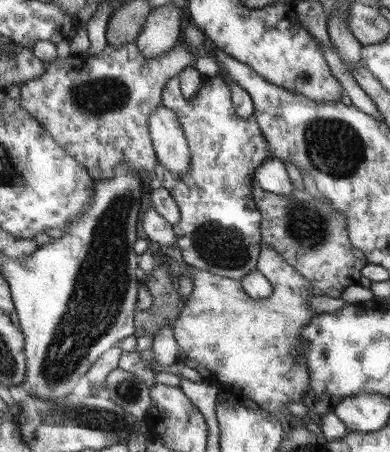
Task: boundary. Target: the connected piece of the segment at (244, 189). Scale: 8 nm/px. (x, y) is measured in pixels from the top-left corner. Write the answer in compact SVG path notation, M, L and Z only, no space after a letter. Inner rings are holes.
M219 72L209 78L208 83L199 89L193 100L189 100L184 96L179 82L176 79L169 80L163 89L164 105L177 113L187 134L188 144L191 146L191 167L187 174L178 176L159 164L154 172L154 184L169 189L180 207L182 218L173 228L183 261L188 266L237 280L256 270L263 238L260 228L263 217L252 195L255 187L253 178L260 164L273 160L273 156L271 148L268 148L267 137L263 135L263 129L255 117L241 118L236 112L230 83L230 78L225 73Z

